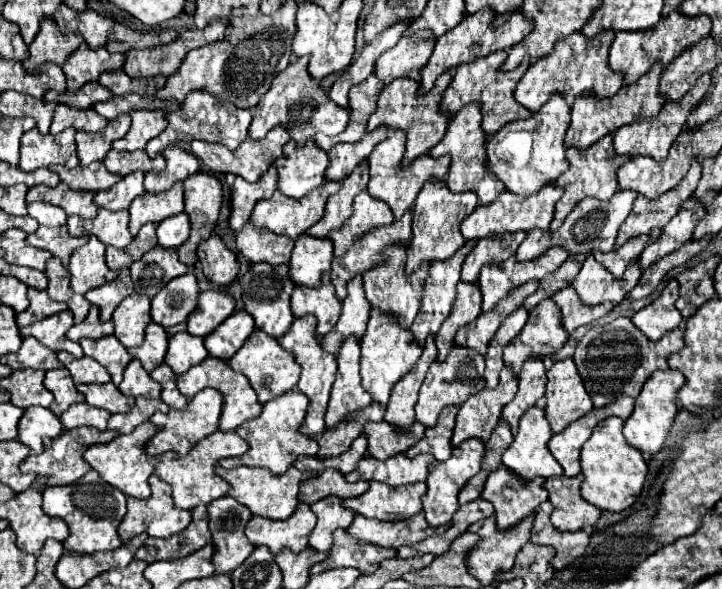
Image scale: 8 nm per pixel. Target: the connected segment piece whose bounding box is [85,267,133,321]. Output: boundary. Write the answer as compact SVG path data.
M125 267L125 271L119 271L117 279L111 283L105 283L93 291L87 291L85 299L95 305L99 309L99 319L101 321L109 321L115 307L133 293L133 281L131 281L131 273Z

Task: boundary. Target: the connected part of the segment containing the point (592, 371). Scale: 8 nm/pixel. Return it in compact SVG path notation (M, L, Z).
M619 317L603 327L589 329L585 337L579 341L573 361L593 401L593 407L605 407L623 395L637 399L649 375L655 371L669 369L667 359L673 353L679 353L681 347L683 347L683 339L675 331L671 331L669 335L665 335L665 339L659 339L657 343L649 343L649 339L645 339L645 335L637 331L637 327L629 317Z

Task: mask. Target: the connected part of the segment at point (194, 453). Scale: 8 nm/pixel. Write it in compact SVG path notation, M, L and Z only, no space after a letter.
M217 431L205 439L201 439L197 443L197 447L193 447L187 455L183 457L175 457L175 459L167 459L167 457L161 457L157 459L155 463L155 475L159 479L163 479L165 483L171 485L171 497L173 497L173 503L179 507L179 509L195 509L199 503L211 503L213 499L219 499L223 495L227 495L229 491L229 483L225 483L225 479L221 479L217 473L215 473L215 465L219 459L223 457L239 457L247 451L247 443L245 439L241 439L235 431Z

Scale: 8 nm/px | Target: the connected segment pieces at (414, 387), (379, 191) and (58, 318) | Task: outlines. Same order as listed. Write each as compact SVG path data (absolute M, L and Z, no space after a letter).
M429 339L429 343L425 343L423 355L417 361L417 367L413 367L413 371L409 371L409 375L405 375L405 379L397 381L397 387L393 387L387 409L385 409L385 421L391 423L393 427L397 427L399 431L405 431L413 425L415 421L415 401L417 401L417 391L431 367L431 363L437 357L437 349L435 349L435 341Z
M393 131L385 141L381 141L375 149L373 149L373 155L369 155L369 173L371 173L371 179L369 179L369 185L367 185L367 193L375 199L381 199L389 205L389 209L393 211L395 219L399 221L403 217L405 211L409 211L415 203L415 197L419 195L419 191L423 189L423 185L427 181L443 181L445 175L447 175L447 169L449 169L449 155L445 157L429 157L429 155L421 155L417 157L413 163L409 163L407 167L399 167L401 159L403 159L403 151L405 151L405 133L403 131Z
M61 311L49 319L43 319L41 323L33 323L29 327L23 327L21 329L21 335L23 337L35 337L39 339L43 345L51 347L53 351L67 351L71 353L73 357L81 359L83 357L83 351L81 351L81 345L79 343L73 343L65 337L65 333L69 331L69 327L73 325L73 315L71 311Z

